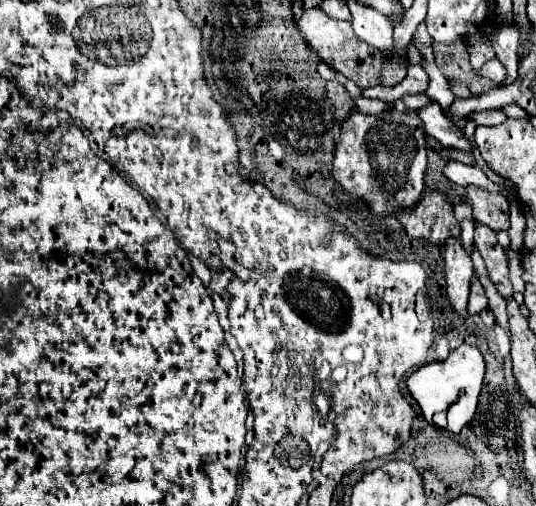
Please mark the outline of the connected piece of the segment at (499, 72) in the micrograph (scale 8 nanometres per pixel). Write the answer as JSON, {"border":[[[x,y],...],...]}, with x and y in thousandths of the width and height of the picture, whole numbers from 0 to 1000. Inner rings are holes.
{"border":[[[916,117],[916,121],[909,121],[901,128],[897,140],[886,140],[886,144],[905,152],[905,156],[916,156],[924,164],[938,164],[938,156],[942,156],[942,128],[931,117]]]}

